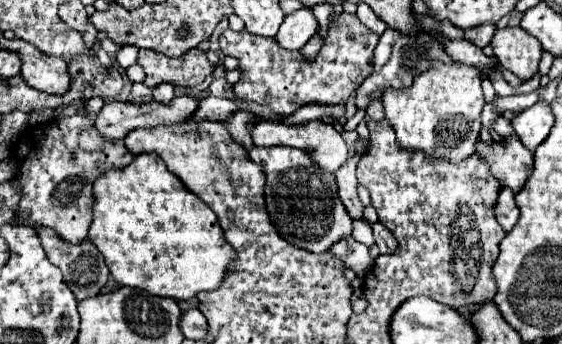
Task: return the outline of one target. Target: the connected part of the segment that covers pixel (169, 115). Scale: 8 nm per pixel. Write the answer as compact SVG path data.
M188 94L176 96L176 98L172 98L172 100L166 102L166 104L158 104L158 102L154 102L154 100L144 102L144 104L108 102L108 104L104 104L104 108L100 110L100 114L96 116L96 122L94 122L94 124L96 124L98 132L102 132L106 138L126 138L126 134L128 134L130 130L152 128L152 126L160 126L160 124L164 124L164 126L182 124L182 122L186 122L186 120L198 110L198 106L200 106L200 98L188 96Z

